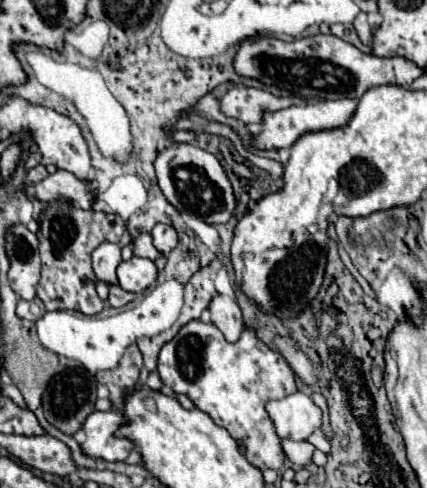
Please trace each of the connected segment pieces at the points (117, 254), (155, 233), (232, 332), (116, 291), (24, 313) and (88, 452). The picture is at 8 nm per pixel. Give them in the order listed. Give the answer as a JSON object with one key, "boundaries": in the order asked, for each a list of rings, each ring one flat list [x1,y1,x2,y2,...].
{"boundaries":[[[103,242,93,250,93,270,95,276,99,280,103,280,105,284,117,282,115,276,115,268,121,262,121,248,119,244,111,244,111,242]],[[157,224,151,230,151,238,153,238,153,246,161,254,169,254,177,246,177,232,173,230,173,226,167,226,167,224]],[[215,296,209,306,211,322,223,332,229,342,237,342,245,330,243,314,239,304,229,296]],[[111,284,111,286,109,286,109,298,107,298,107,304,111,304,113,308,121,308,121,306,129,304,131,300,133,300,133,294,131,294,131,292,121,290,117,284]],[[33,298,29,302,19,300,19,304,17,304,17,316,23,320,37,322,43,314,45,314,45,306,43,306,43,302,39,302,39,298]],[[93,412,83,424,85,442,81,450,85,456,101,458,107,462,123,462,133,450,133,444,125,438,115,438,115,430,125,422,123,412]]]}

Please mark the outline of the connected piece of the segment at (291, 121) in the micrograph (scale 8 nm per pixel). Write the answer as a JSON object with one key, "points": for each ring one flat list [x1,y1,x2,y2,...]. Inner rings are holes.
{"points":[[315,100,315,103,293,105,277,112,265,112,261,120,261,132,251,140,251,146,255,150,281,150,291,148,295,140,305,132,317,132,327,130,335,126,345,126,347,118,355,112,353,100]]}

